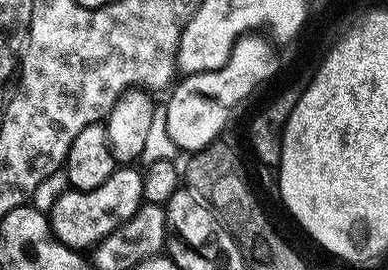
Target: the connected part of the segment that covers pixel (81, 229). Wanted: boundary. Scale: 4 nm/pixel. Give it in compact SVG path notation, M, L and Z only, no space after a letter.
M131 165L120 166L97 189L88 191L67 190L49 212L51 232L65 245L76 249L91 249L109 233L113 233L122 223L129 222L144 206L143 171Z

